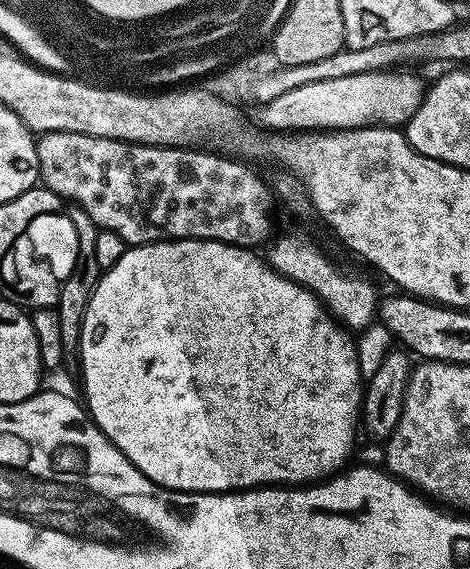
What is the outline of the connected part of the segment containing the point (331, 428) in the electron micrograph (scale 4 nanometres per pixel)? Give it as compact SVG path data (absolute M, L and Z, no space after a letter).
M179 238L167 242L151 242L147 246L134 246L126 249L119 264L104 271L97 279L97 287L93 289L89 306L85 309L85 318L81 322L79 339L81 378L85 381L83 402L93 423L113 441L115 448L119 448L123 452L123 456L127 456L127 460L131 460L131 464L135 464L135 468L139 468L139 472L143 472L143 476L150 478L156 486L166 486L169 490L188 490L195 494L224 494L254 488L293 488L298 484L313 484L318 480L325 480L336 475L346 465L344 462L348 460L349 453L353 450L353 433L359 430L359 415L363 401L363 377L357 359L357 343L353 338L349 339L350 331L321 305L321 300L317 295L312 294L306 286L301 286L298 282L293 282L290 278L285 278L277 273L266 259L264 262L257 254L260 253L243 246L233 246L229 242L208 242L202 238Z

